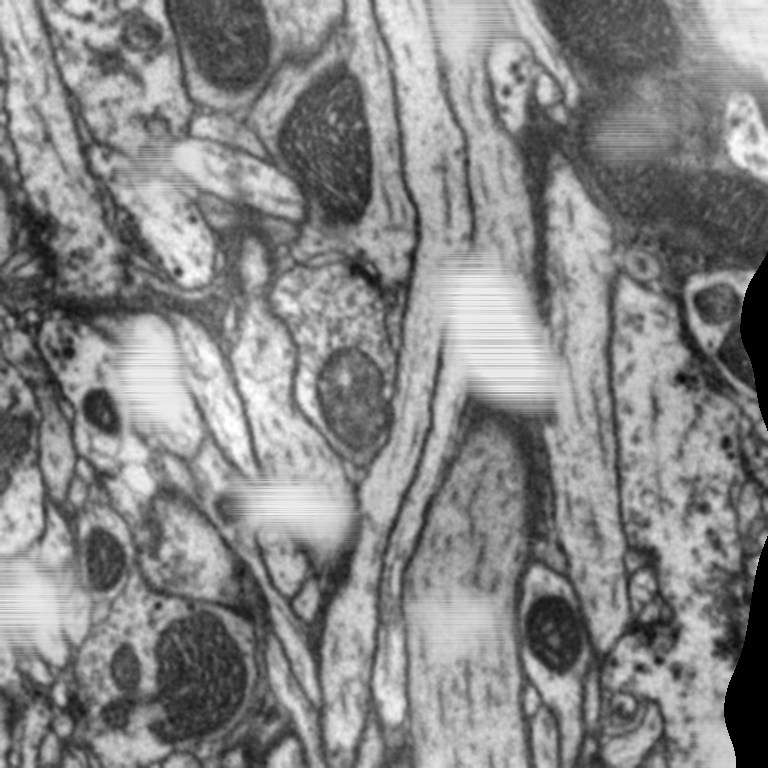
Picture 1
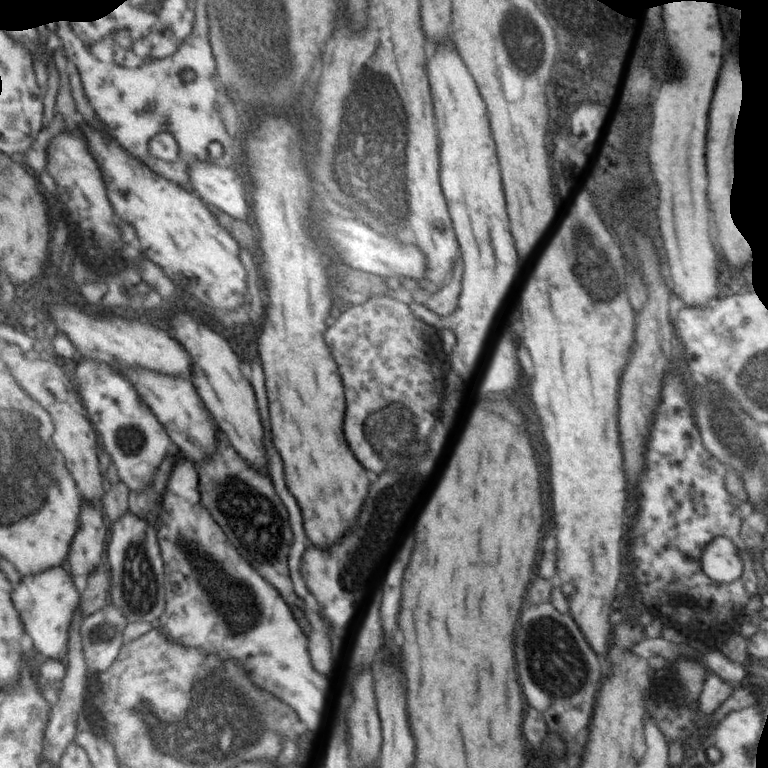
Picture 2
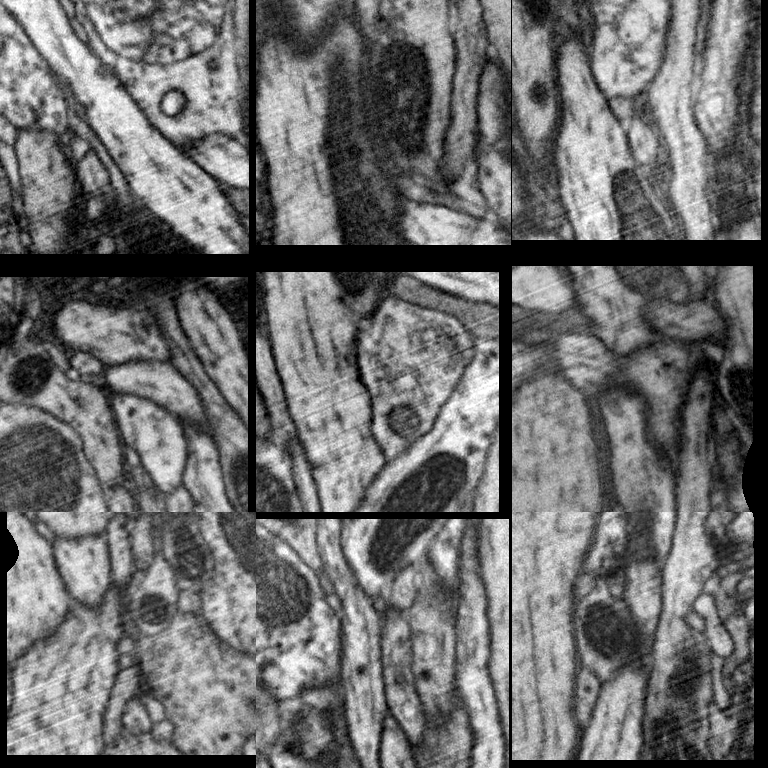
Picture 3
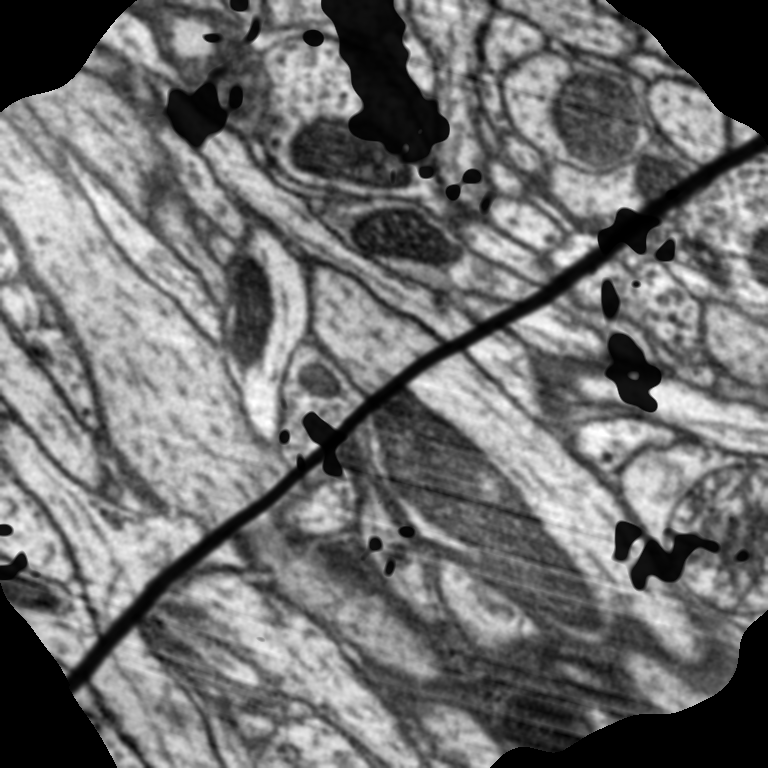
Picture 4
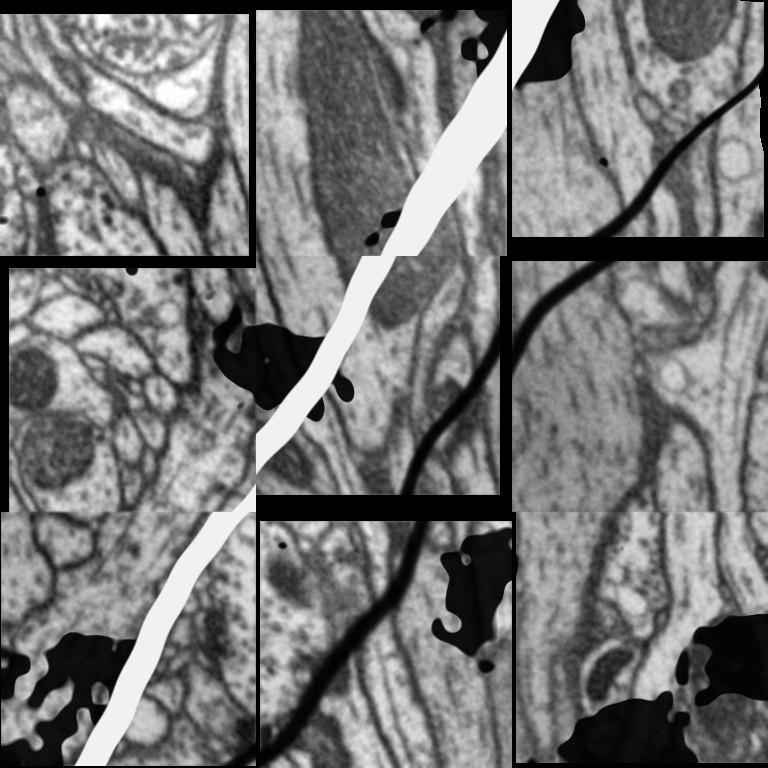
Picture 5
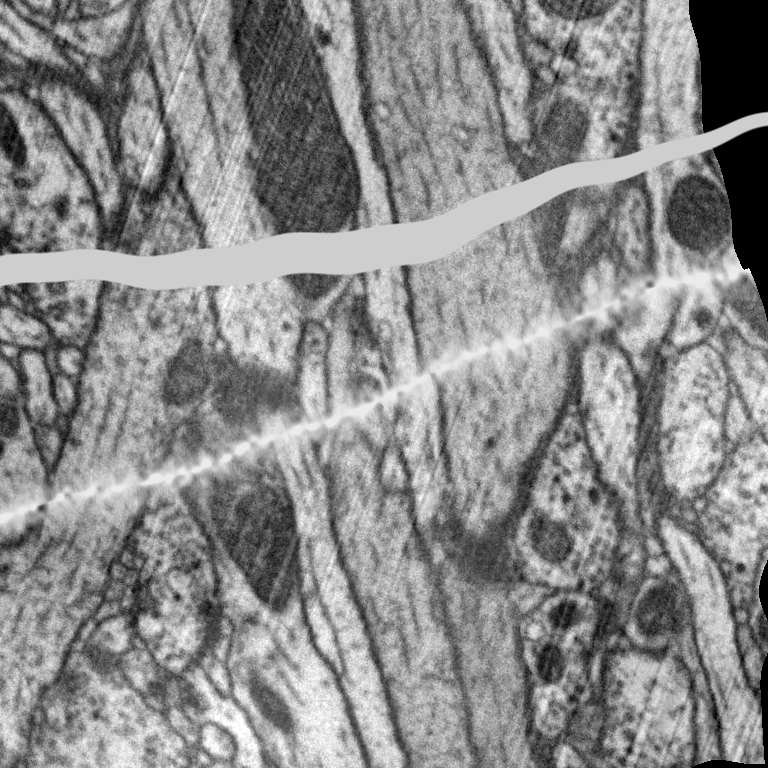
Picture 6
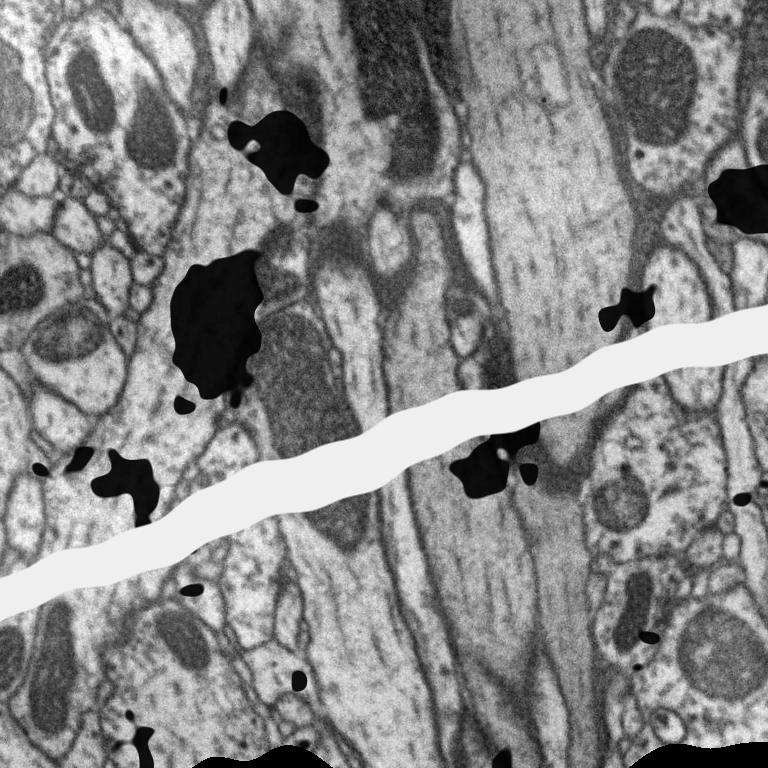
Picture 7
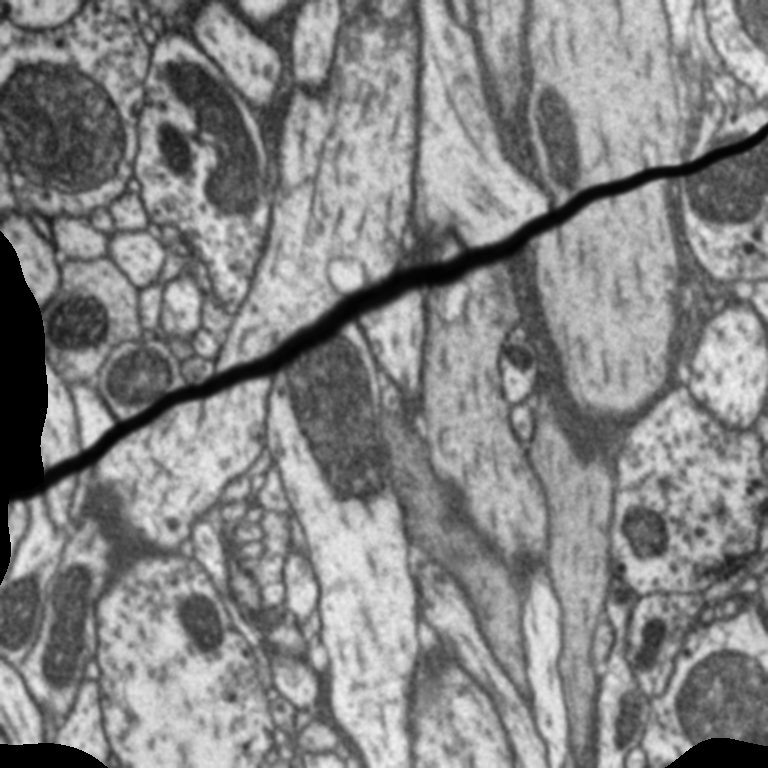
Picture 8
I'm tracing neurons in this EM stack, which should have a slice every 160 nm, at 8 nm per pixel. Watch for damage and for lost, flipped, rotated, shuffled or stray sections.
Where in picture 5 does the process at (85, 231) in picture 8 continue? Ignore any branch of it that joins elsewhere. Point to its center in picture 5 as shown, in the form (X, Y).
(69, 316)

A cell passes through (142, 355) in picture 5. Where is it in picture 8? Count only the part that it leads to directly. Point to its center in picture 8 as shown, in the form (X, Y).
(142, 257)

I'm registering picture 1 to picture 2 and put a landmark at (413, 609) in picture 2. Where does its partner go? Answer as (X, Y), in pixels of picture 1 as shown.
(422, 587)

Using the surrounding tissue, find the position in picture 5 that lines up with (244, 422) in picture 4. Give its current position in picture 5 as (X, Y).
(494, 389)

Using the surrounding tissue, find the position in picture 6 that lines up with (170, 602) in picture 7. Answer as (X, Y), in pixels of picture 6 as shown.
(93, 629)

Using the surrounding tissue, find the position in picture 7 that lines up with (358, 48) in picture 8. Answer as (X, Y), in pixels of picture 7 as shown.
(271, 4)

